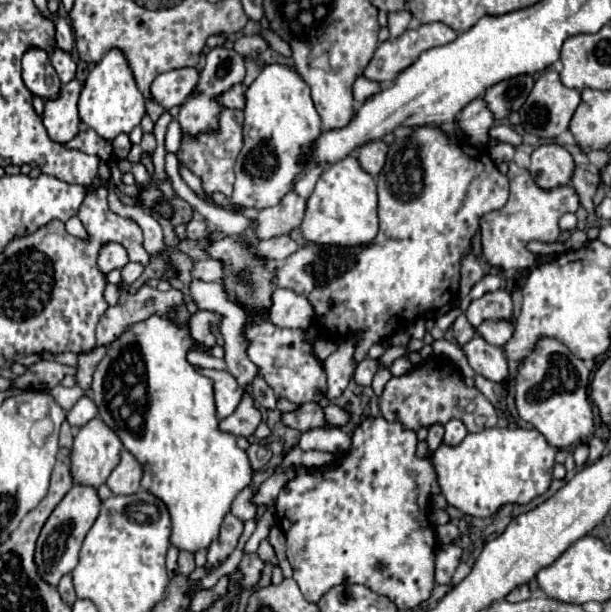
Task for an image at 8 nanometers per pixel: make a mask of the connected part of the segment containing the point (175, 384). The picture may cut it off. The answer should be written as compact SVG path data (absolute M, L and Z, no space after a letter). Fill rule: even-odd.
M180 303L180 305L172 307L170 311L172 311L170 317L150 315L148 319L130 325L116 341L112 341L112 343L108 345L106 357L98 363L98 367L96 367L96 371L94 371L94 381L92 381L92 391L94 391L94 395L92 395L92 401L94 401L96 407L98 407L100 419L120 437L122 445L142 463L142 467L144 467L142 489L154 493L158 499L162 499L162 501L166 503L166 507L168 507L168 511L170 511L170 517L172 517L172 537L170 537L170 543L176 545L180 551L192 551L192 553L196 553L198 549L208 547L208 545L218 537L220 523L222 523L224 515L230 511L230 505L232 505L234 497L236 497L244 487L250 485L250 481L252 481L252 469L250 469L250 461L248 461L246 451L240 449L238 443L236 443L236 435L224 433L224 431L220 431L220 427L218 427L218 417L216 417L216 407L214 407L214 393L212 393L212 383L210 383L210 379L204 377L204 375L202 375L194 365L190 365L188 359L186 359L186 355L188 355L190 351L200 351L200 347L202 347L202 343L198 343L198 341L190 335L190 313L188 313L186 303ZM132 389L134 389L134 393L138 393L138 389L142 389L142 391L144 391L144 399L124 399L124 397L128 397L128 395L132 393Z

